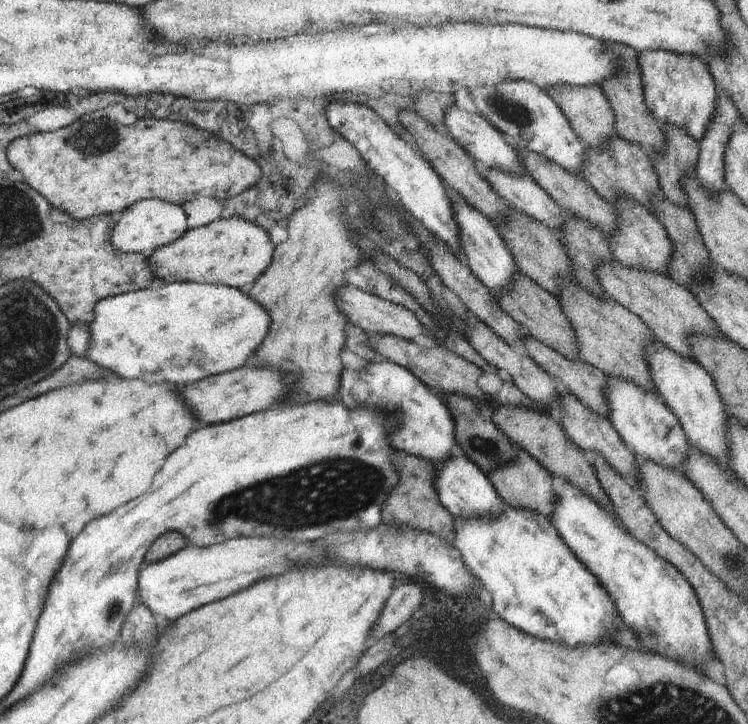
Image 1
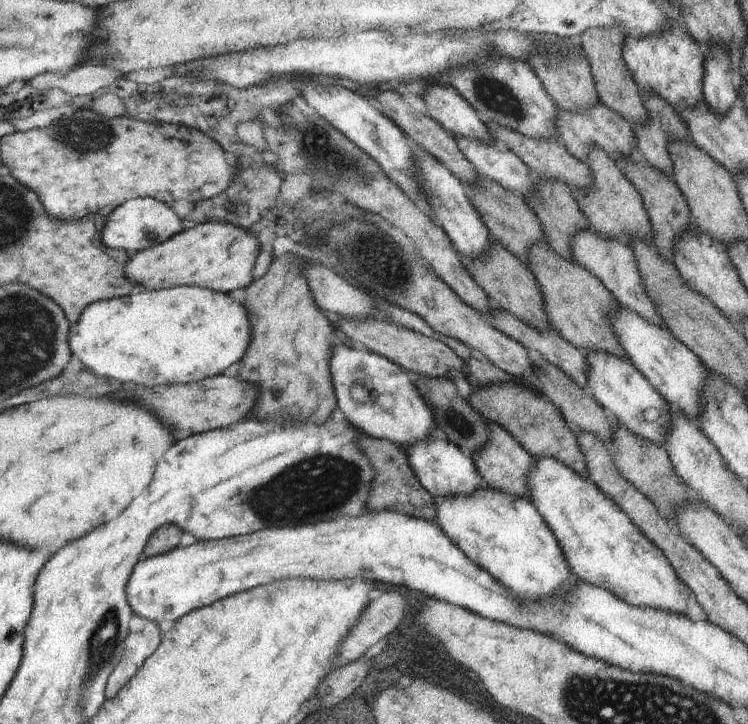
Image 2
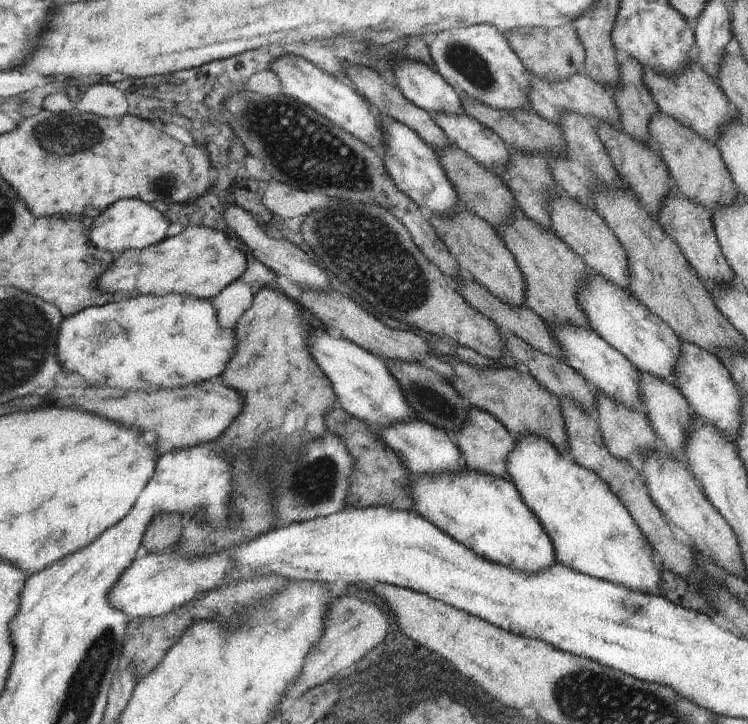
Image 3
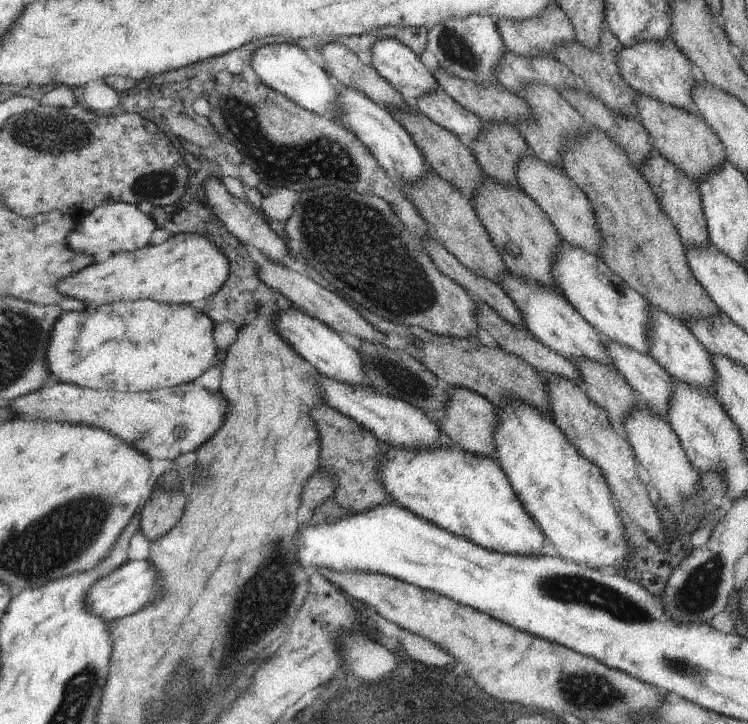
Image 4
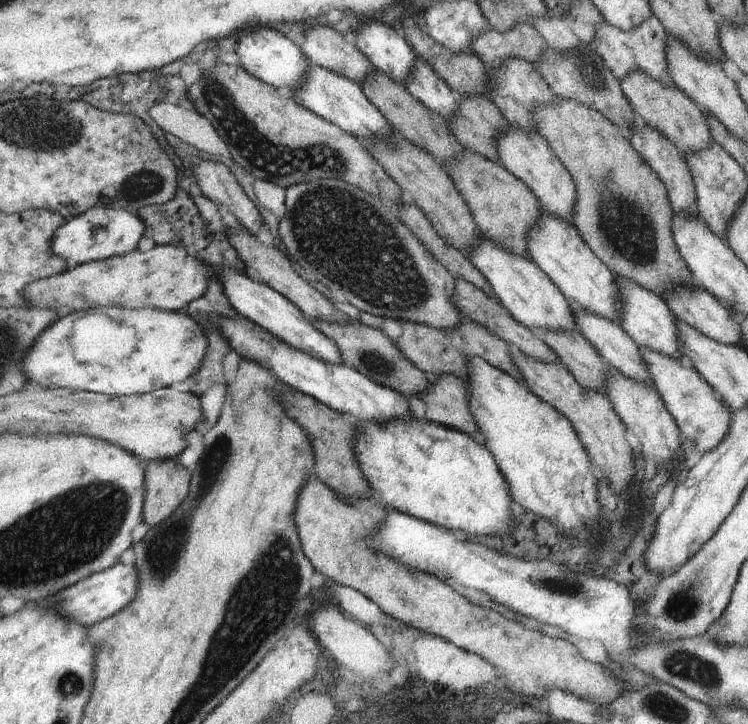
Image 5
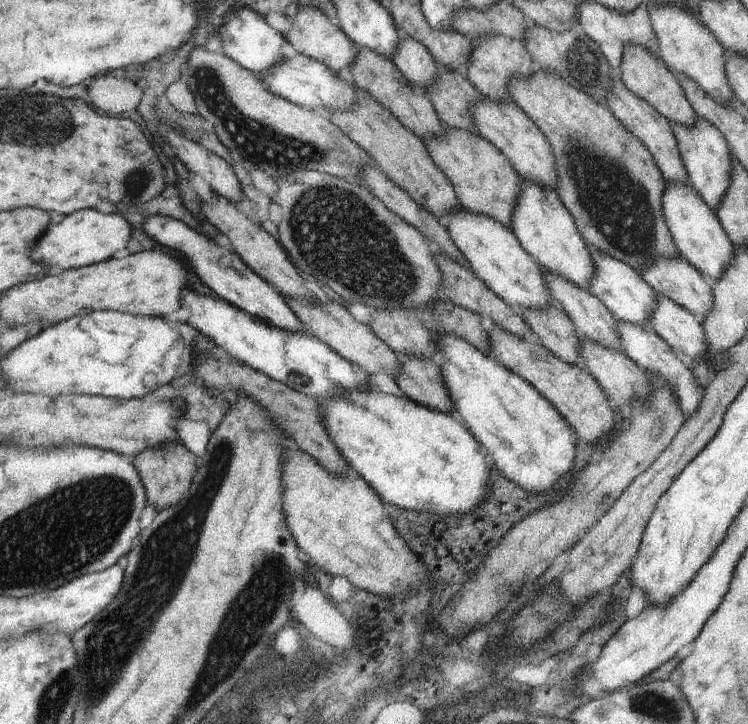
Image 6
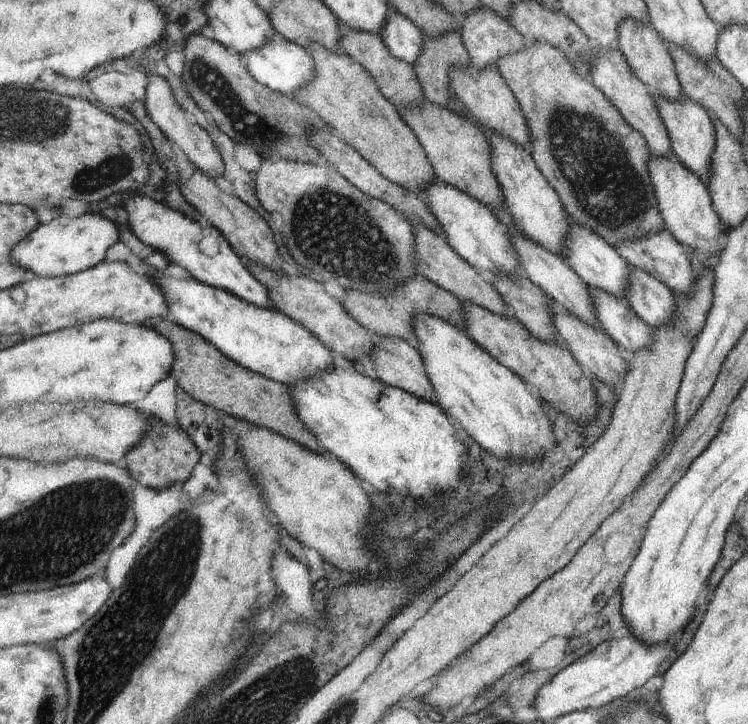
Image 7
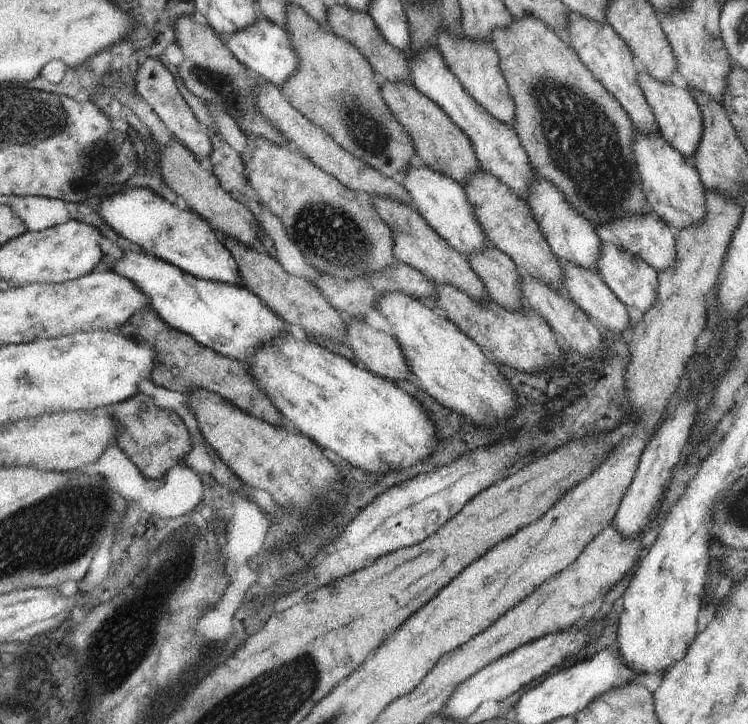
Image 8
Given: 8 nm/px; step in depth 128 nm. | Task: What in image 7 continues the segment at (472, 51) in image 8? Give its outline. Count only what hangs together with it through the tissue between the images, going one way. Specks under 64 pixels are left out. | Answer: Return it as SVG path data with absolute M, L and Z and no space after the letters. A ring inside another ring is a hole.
M470 64L468 70L450 68L450 86L459 102L468 110L472 121L486 130L496 130L496 134L512 140L520 148L529 150L530 132L526 118L512 90L506 86L504 78L498 72L497 64L486 66L486 70L478 70L474 64Z

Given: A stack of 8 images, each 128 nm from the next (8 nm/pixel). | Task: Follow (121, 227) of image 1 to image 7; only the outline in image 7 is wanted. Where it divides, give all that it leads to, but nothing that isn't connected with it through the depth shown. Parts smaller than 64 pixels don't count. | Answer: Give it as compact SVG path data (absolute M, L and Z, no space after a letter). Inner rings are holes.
M95 211L76 218L59 216L44 226L38 225L16 246L12 246L8 258L14 266L30 270L38 278L72 276L104 261L106 250L119 241L116 225Z

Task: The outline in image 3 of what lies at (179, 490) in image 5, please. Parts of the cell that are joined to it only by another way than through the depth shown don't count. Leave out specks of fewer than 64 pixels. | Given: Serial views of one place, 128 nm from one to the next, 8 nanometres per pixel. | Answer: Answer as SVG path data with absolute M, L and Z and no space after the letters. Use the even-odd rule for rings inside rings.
M158 514L154 516L144 532L142 545L149 553L171 550L182 534L182 516L178 514Z

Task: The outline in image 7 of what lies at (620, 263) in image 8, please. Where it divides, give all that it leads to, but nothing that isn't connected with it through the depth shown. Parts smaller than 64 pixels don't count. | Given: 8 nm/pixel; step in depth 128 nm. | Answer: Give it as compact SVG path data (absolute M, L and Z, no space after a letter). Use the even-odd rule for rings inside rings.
M628 263L630 286L624 290L626 304L651 328L670 322L674 314L674 296L663 283Z

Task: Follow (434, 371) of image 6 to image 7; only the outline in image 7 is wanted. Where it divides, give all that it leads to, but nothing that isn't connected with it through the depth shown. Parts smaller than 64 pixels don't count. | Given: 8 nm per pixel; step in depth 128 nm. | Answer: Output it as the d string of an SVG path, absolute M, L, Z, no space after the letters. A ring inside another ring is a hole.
M372 334L374 348L368 356L374 362L378 380L432 403L434 390L424 370L424 360L411 343L400 338Z

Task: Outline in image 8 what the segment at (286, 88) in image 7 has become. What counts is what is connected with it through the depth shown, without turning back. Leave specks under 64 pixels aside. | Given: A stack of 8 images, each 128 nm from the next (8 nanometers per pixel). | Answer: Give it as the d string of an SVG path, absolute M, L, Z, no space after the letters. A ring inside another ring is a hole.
M266 18L257 21L247 30L230 35L230 38L226 38L224 43L235 55L235 58L249 71L278 88L284 85L284 82L287 82L289 77L292 77L300 67L300 58L295 48L291 46L291 41L284 28L278 27Z

